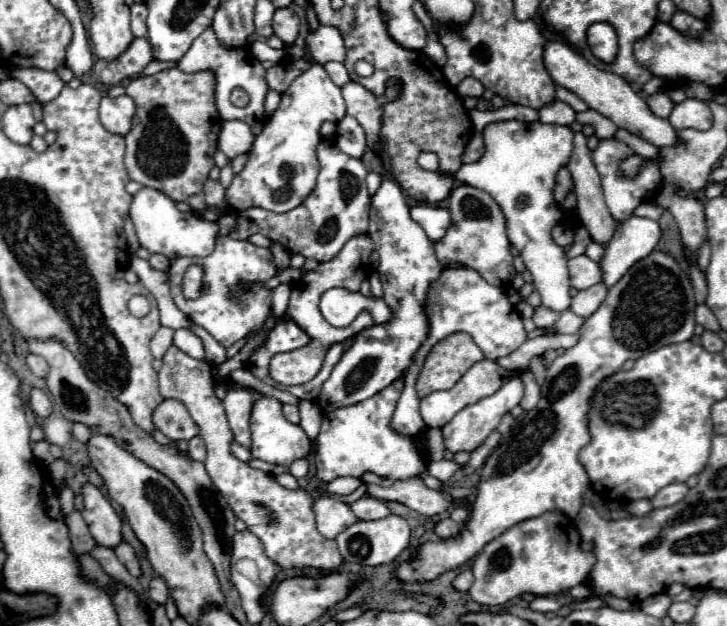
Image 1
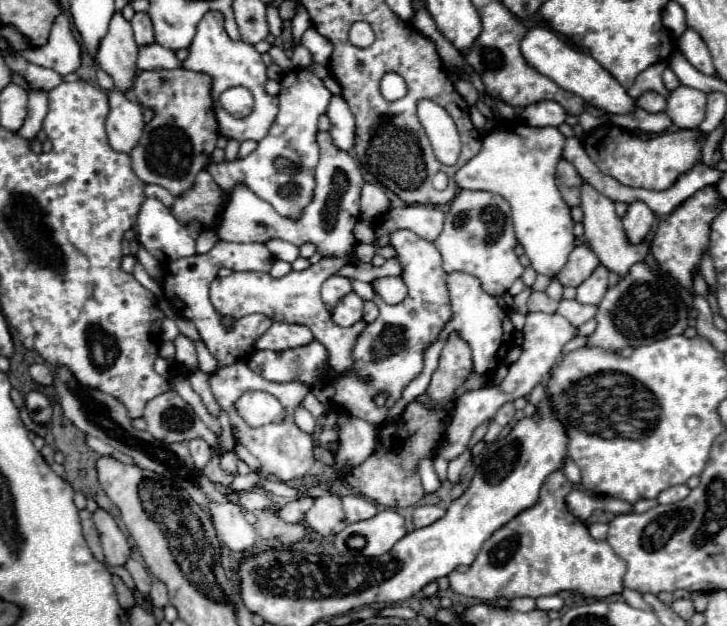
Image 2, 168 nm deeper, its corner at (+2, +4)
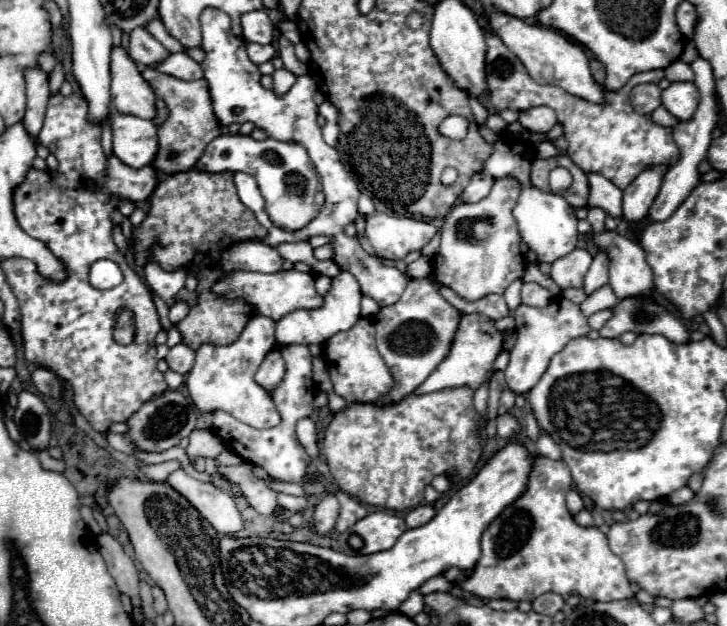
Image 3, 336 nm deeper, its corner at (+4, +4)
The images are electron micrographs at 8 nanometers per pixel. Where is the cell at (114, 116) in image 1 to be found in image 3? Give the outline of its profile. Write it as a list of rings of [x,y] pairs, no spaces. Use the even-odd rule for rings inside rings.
[[[111,115],[113,153],[129,167],[145,167],[157,151],[157,127],[137,115]]]

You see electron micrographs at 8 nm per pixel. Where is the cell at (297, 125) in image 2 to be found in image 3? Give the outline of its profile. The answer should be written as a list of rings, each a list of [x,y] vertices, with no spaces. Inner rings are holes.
[[[221,135],[209,143],[205,153],[195,165],[197,171],[207,173],[225,173],[225,171],[243,171],[255,177],[259,191],[267,203],[267,213],[271,221],[287,231],[297,231],[315,219],[321,211],[321,181],[313,167],[313,161],[301,143],[265,139],[255,141],[243,135]]]

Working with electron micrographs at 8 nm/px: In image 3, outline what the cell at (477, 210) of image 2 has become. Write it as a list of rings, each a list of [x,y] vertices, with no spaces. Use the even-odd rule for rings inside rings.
[[[503,179],[497,181],[491,189],[491,193],[477,201],[477,203],[463,203],[463,205],[455,205],[443,219],[443,227],[441,231],[441,245],[439,245],[439,253],[433,257],[433,275],[445,285],[451,287],[459,297],[467,299],[467,301],[477,301],[485,295],[491,293],[503,293],[509,283],[513,283],[515,279],[523,277],[523,257],[521,257],[521,237],[517,231],[517,221],[513,219],[511,211],[515,207],[519,195],[519,183],[517,179]]]

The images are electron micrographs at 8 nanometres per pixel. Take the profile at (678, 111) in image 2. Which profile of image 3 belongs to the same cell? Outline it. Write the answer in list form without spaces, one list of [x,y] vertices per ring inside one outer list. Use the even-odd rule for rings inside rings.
[[[671,83],[663,95],[663,107],[679,121],[689,121],[699,105],[699,91],[693,83]]]

